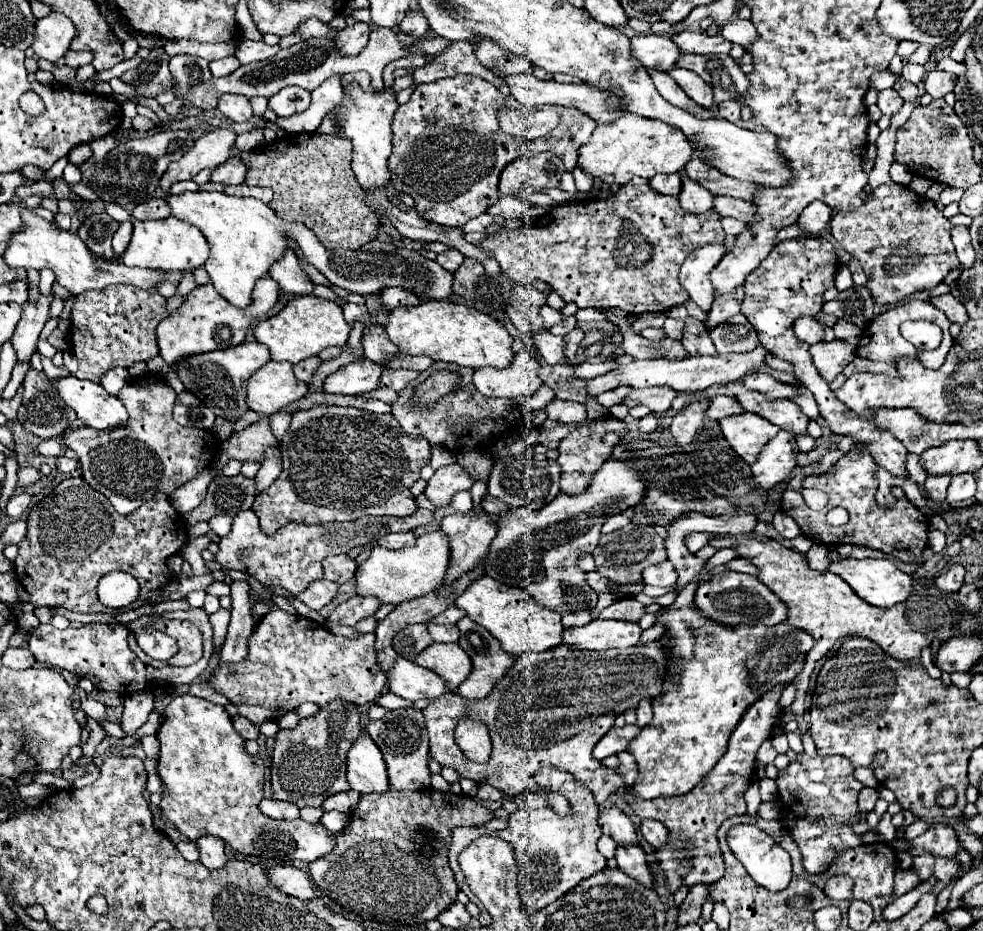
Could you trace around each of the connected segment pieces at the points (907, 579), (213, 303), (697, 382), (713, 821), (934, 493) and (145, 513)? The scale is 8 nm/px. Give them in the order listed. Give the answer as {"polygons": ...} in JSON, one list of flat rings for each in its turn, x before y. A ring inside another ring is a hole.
{"polygons":[[[829,550,829,558,835,560,829,562,827,570,841,576,859,598,873,606,891,608,901,600,907,600,907,596,911,596,911,576,901,572,893,560,855,560,849,556,841,556,837,550]],[[261,278,255,284,253,290,253,302,247,308,235,308,231,306,223,296,219,296,213,288,213,284,203,284,195,286,185,298,185,302,165,320,159,322,157,326,157,342,159,342,159,354,167,364,175,364,179,358,191,356,191,354,201,354,209,350,225,350,231,346,237,346,245,340,247,330,251,322,257,316,267,314,279,298,279,286,271,278]],[[757,346,753,352,747,354,725,354,725,356,703,356,703,358,687,358,681,362,671,362,671,360,633,360,631,364,625,364,623,368,619,368,619,372,609,372,603,376,597,376,593,380,587,380,587,390,589,396,597,396,601,392,619,388,619,386,631,386,631,388,651,388,651,386,667,386,675,392,697,392,697,390,705,390,713,384,725,384,731,380,739,380,743,378,751,368,757,368,759,364,765,362,765,354,767,350,763,350,761,346]],[[773,686,761,700,757,700,743,716,739,726,729,738,727,752,721,756,721,760,715,764,715,768,701,780,699,786,695,786,691,792,685,796,661,796,655,800,643,800,631,794,631,790,625,792,627,804,633,808,637,816,647,816,663,822,669,830,669,842,665,848,657,848,655,856,659,864,675,864,673,870,663,870,667,890,675,894,683,884,687,888,693,888,695,884,713,884,725,874,723,866,723,856,719,852,719,842,717,842,717,828,721,826,723,820,735,814,745,814,745,800,743,794,747,786,755,778,755,754,763,740,767,736,773,736,773,728,781,716,781,708,777,702,769,698,781,696,781,686],[683,864,687,864,683,868]],[[927,476,925,484,923,484,925,498,933,500,935,504,941,504,941,502,945,502,945,492,947,492,949,480,951,480,949,476]],[[67,478,59,482,51,494,31,508,27,524,27,536,19,542,13,570,21,586,29,592,29,602,33,606,59,606,83,614,117,614,97,598,97,582,111,570,129,572,139,582,137,602,121,610,143,606,147,592,159,590,173,580,165,562,187,542,187,524,165,494,155,494,141,508,123,516,83,478]]]}

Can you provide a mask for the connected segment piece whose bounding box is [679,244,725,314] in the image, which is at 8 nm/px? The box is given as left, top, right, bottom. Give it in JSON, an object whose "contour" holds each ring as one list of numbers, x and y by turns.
{"contour":[[709,244,703,246,695,252,691,252,679,272,679,282,681,286,689,292,691,300,705,312,709,314,711,304,713,304,713,284,709,280,711,270,719,264,719,260,725,256,723,244]]}

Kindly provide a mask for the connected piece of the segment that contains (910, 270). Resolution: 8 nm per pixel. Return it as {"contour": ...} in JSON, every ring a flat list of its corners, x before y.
{"contour":[[904,102,901,112,891,116,889,130,881,132,875,142,877,160,875,168,869,172,871,198,857,210,837,212,829,222,833,238,861,262,867,274,867,288,881,306,897,304,913,292,935,288,953,266,959,266,949,234,951,222,929,198,915,194,909,186,895,184,889,176,895,152,895,132,909,119,914,108,914,103]]}

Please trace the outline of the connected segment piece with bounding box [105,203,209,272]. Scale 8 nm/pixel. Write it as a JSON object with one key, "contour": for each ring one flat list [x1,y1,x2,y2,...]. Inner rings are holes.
{"contour":[[107,203,106,213,116,221,131,220,133,233,127,250,121,256,121,262,127,266,139,266,139,268,151,268,151,270,179,270,187,272,193,268,199,268,209,258,209,244,199,228,195,228,189,222,183,222,175,216,163,218,163,220,149,220,149,222,137,222,130,213,118,204]]}

